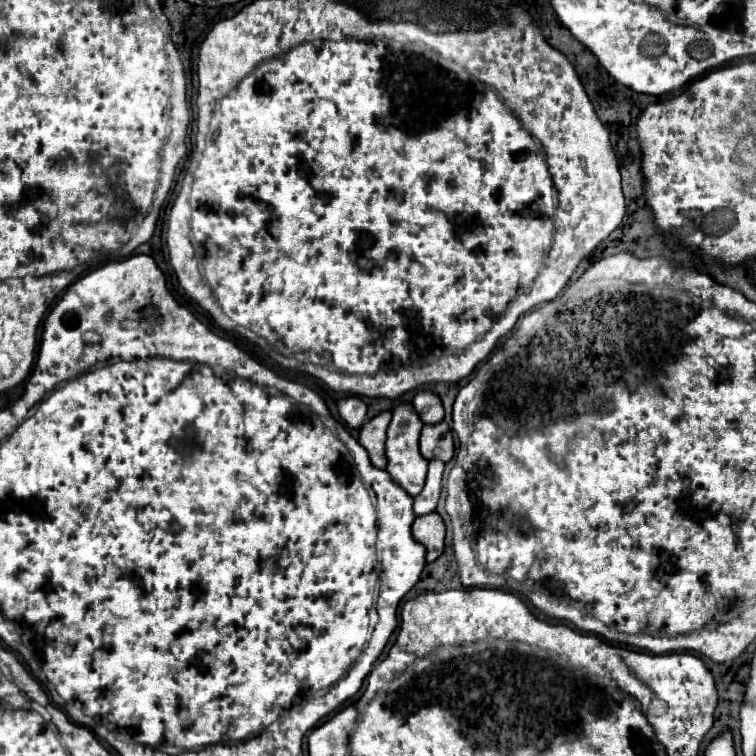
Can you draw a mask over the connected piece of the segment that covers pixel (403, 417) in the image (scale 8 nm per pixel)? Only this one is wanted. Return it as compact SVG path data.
M410 404L396 406L392 414L394 416L388 426L388 440L386 440L386 458L388 458L386 472L404 492L408 492L414 498L424 488L424 478L428 468L428 462L422 460L422 454L418 452L418 432L422 430L422 422L418 420L418 416L414 416L414 410Z

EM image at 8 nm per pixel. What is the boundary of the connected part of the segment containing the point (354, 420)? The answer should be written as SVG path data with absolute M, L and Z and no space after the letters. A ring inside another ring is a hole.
M350 396L350 398L344 398L344 400L337 402L337 408L342 422L348 428L358 430L364 424L364 420L366 420L366 404L360 400L360 397Z

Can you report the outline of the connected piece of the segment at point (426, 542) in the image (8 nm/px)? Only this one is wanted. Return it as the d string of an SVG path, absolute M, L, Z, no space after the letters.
M436 512L418 516L412 524L412 536L426 548L426 562L434 562L444 552L446 528Z

